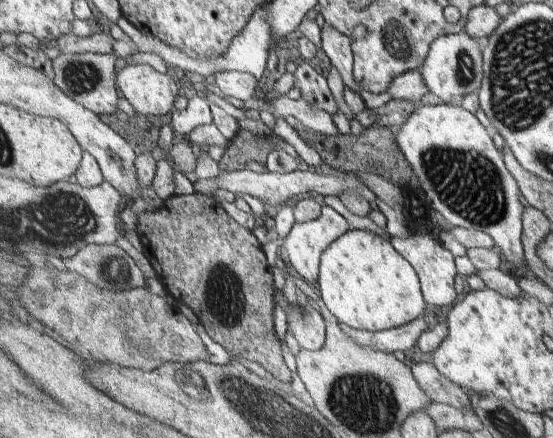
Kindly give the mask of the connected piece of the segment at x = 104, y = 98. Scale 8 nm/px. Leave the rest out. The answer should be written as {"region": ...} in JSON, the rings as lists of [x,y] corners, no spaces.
{"region":[[[87,52],[82,54],[60,54],[53,60],[55,67],[55,83],[59,89],[76,98],[87,109],[93,110],[97,115],[118,114],[117,101],[119,101],[119,89],[117,89],[117,72],[122,60],[115,54],[96,54]]]}

